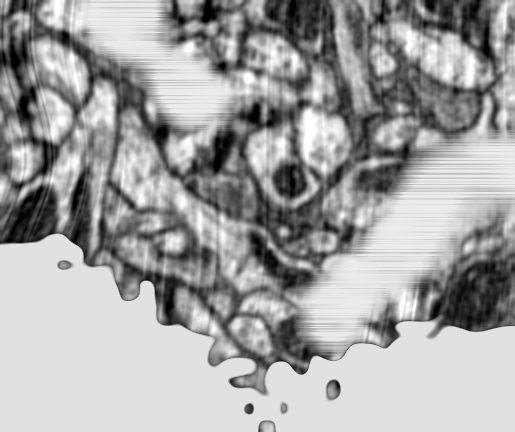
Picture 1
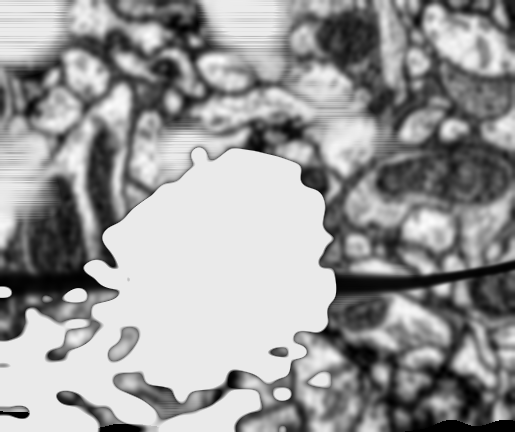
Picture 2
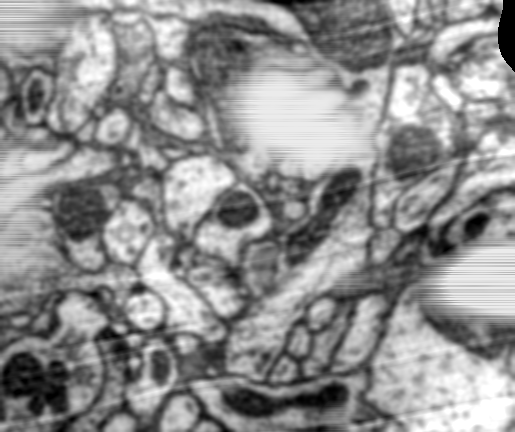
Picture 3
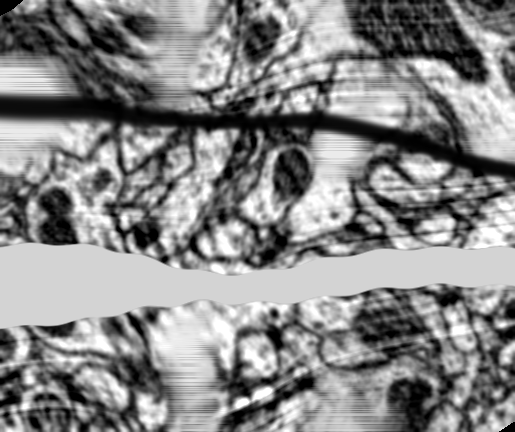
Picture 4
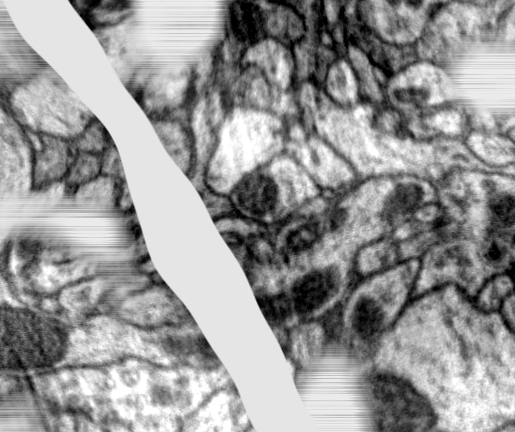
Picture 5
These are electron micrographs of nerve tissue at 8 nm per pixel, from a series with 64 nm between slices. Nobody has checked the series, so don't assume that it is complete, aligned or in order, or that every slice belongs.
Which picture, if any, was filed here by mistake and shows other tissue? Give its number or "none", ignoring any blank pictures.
none

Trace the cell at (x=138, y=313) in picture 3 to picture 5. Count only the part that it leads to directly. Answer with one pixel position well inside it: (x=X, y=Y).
(x=343, y=83)

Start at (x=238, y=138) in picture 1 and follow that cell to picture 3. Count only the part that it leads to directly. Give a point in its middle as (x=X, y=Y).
(x=185, y=253)

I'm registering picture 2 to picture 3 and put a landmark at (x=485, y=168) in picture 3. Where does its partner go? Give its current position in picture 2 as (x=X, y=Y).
(x=315, y=362)

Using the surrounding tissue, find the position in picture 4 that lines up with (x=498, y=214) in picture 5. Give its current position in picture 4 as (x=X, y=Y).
(x=61, y=231)

